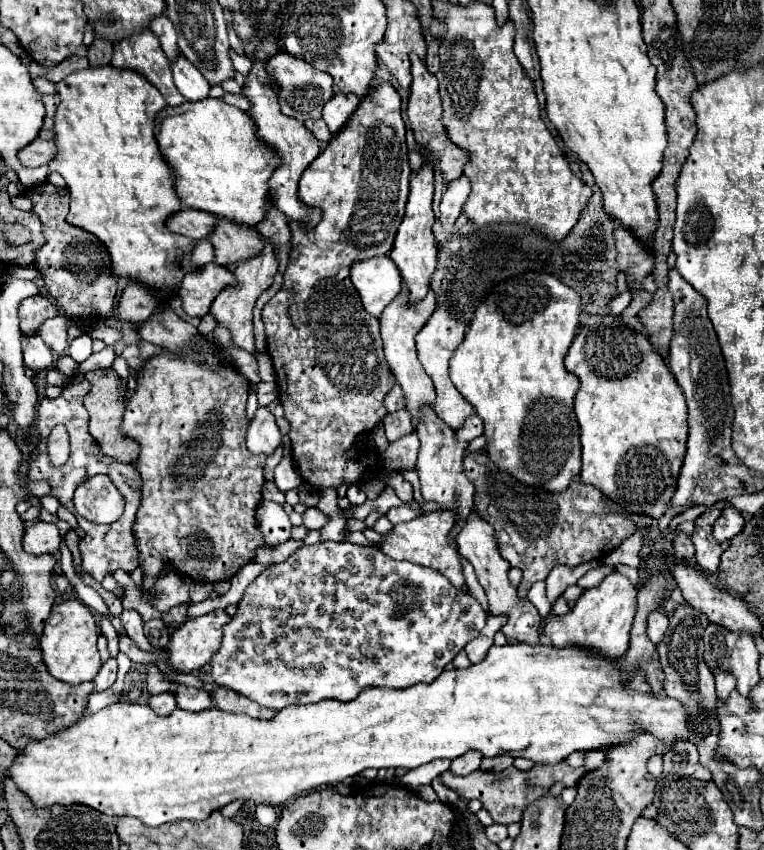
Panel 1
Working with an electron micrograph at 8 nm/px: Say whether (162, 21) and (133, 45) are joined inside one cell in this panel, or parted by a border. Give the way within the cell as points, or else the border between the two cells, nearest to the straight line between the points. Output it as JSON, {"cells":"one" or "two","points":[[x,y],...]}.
{"cells":"two","points":[[149,28],[155,33],[155,36],[159,38],[161,48],[163,48],[164,53],[167,55],[167,58],[171,61]]}

